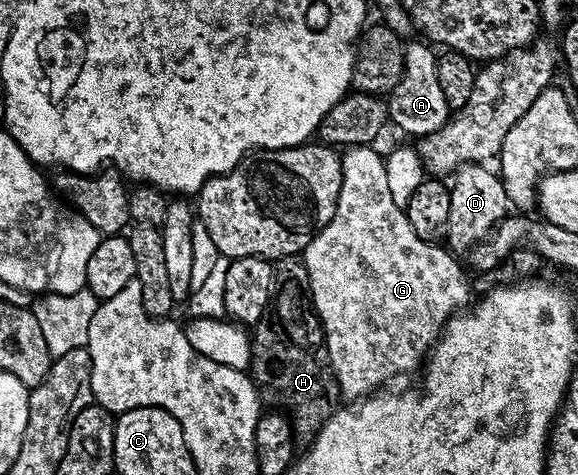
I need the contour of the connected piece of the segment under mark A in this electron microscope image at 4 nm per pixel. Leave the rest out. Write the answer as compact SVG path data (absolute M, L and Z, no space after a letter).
M422 43L405 44L402 53L402 76L396 89L388 96L389 122L393 126L395 123L400 130L407 131L413 137L436 133L452 114L448 101L444 101L444 92L441 91L440 81L436 77L438 55L433 46Z

